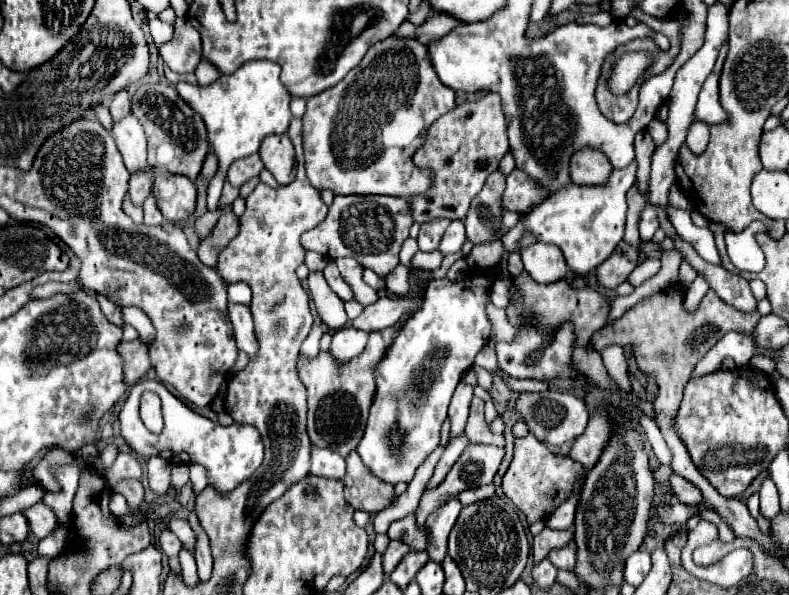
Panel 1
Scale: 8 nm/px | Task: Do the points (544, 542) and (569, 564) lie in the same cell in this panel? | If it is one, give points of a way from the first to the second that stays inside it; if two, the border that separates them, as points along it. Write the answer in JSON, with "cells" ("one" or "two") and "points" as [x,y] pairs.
{"cells":"two","points":[[548,557],[549,552],[551,550],[564,548],[565,546],[567,546],[567,544],[574,542]]}

